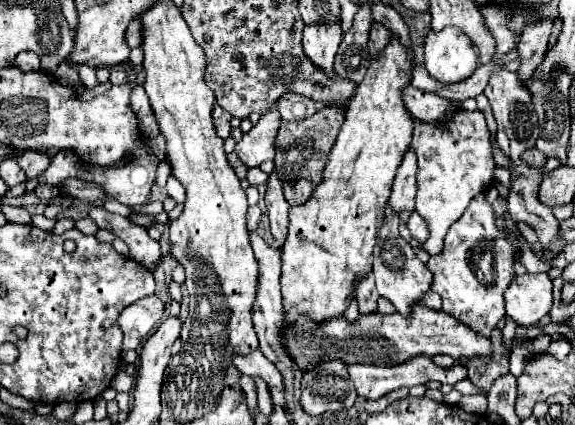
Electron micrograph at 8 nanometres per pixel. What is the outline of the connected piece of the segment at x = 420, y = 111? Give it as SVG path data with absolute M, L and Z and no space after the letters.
M409 84L403 88L403 104L415 118L421 118L425 122L435 122L443 116L443 112L449 108L451 102L437 94L417 90Z

